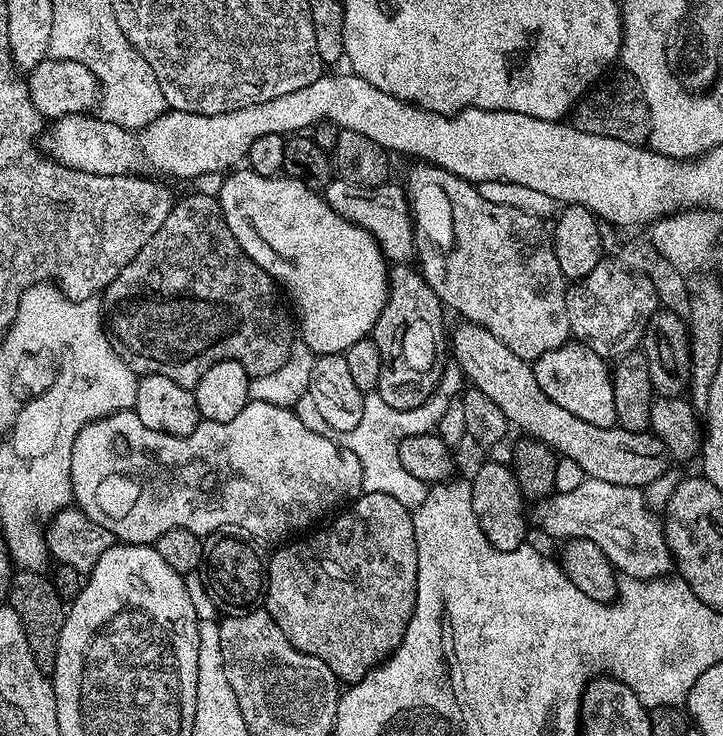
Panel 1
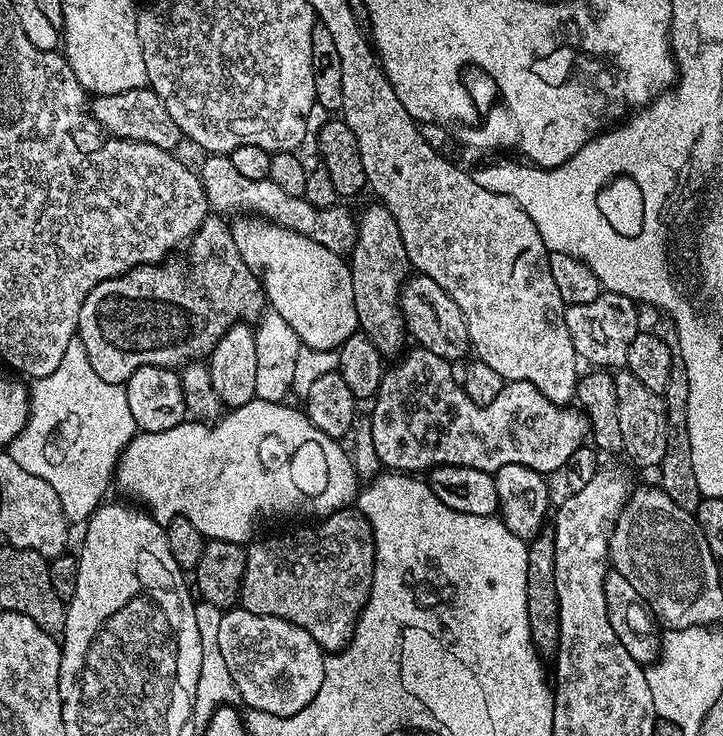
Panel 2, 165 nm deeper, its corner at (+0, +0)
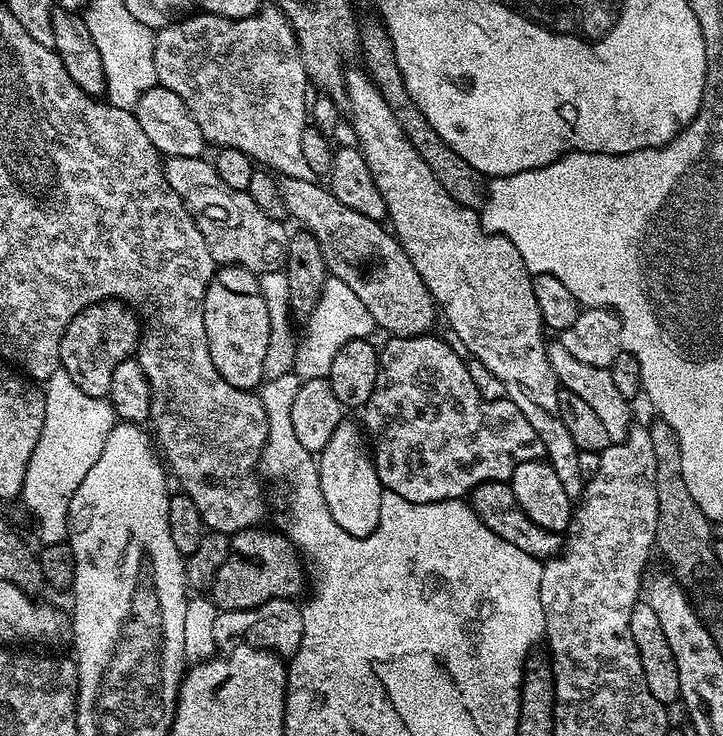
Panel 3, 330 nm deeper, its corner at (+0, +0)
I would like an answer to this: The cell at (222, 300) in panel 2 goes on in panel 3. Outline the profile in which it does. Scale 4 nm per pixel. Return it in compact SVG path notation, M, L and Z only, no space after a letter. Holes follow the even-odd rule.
M115 298L101 300L99 304L91 304L83 308L66 326L60 343L61 369L70 374L70 378L74 380L74 386L78 386L82 394L107 397L110 390L110 378L114 378L114 366L118 366L118 362L129 359L135 353L132 352L135 348L137 351L141 340L142 324L136 313L127 304Z

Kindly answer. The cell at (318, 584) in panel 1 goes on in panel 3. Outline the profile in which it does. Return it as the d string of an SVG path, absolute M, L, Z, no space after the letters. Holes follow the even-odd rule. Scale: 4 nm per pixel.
M263 527L247 528L241 532L233 532L228 546L228 557L222 566L218 566L218 574L214 574L214 582L210 589L210 599L216 603L220 612L234 610L250 610L262 606L271 600L291 600L299 597L299 592L306 588L306 564L295 544L288 540L283 531L263 532Z

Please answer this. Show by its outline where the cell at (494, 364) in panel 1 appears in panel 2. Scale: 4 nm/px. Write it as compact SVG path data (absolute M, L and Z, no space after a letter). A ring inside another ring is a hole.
M419 274L409 275L404 281L404 288L400 292L400 309L404 315L404 326L409 337L412 336L417 345L430 354L438 354L443 360L460 360L463 352L469 351L468 331L466 330L466 318L462 310L458 310L458 302L434 282L434 278Z

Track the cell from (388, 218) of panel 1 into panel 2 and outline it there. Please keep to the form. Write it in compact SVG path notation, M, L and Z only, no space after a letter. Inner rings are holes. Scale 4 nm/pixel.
M208 154L198 167L198 175L204 192L208 196L208 206L213 213L251 214L256 218L263 218L273 224L280 224L284 228L294 230L298 234L310 237L314 242L326 246L326 250L341 254L351 253L356 244L356 230L358 220L351 216L342 206L333 208L319 208L311 205L303 196L286 194L282 186L273 180L255 180L246 178L234 170L234 162L228 154Z

